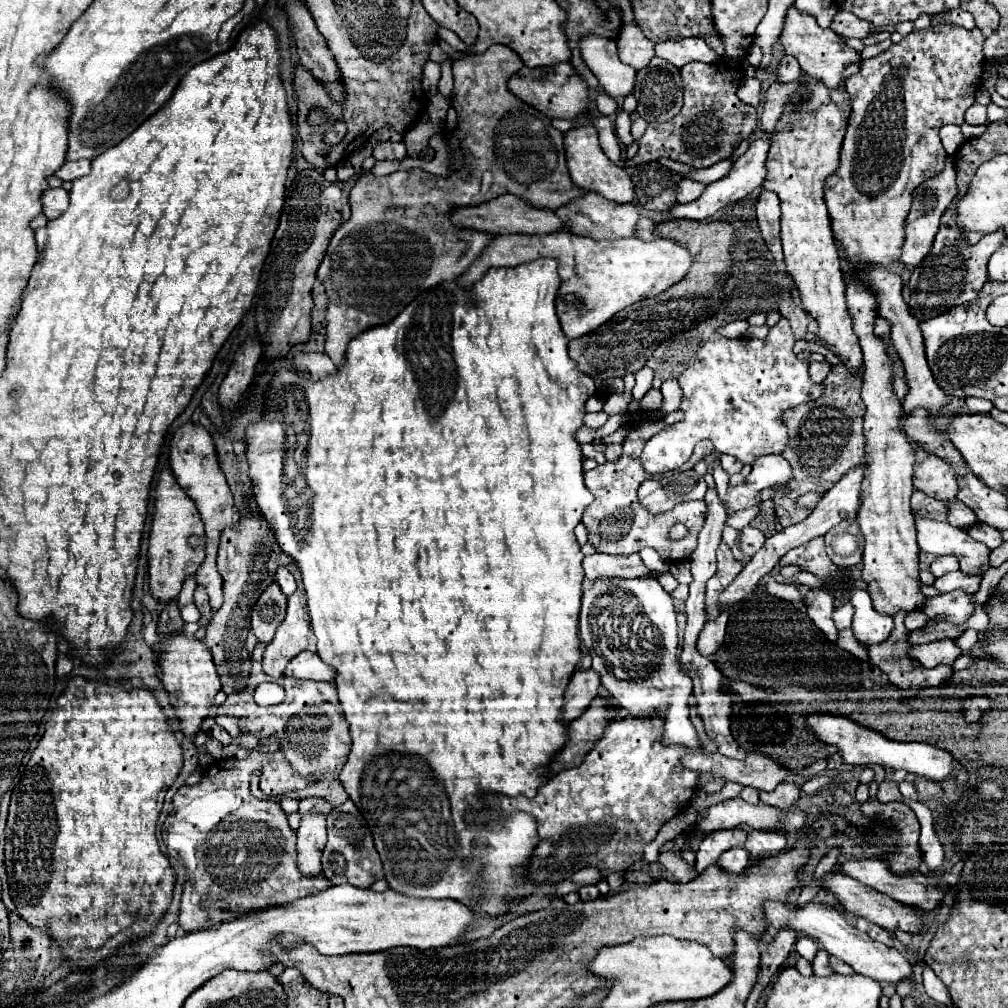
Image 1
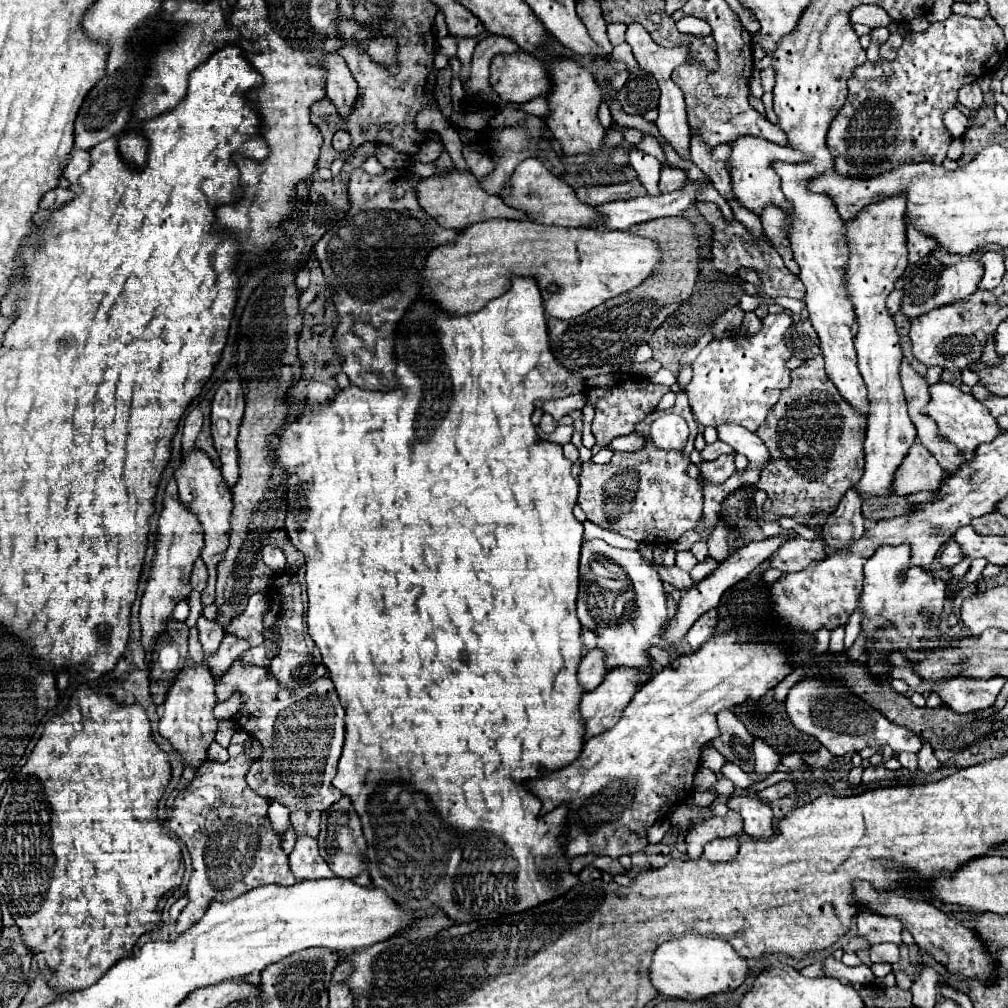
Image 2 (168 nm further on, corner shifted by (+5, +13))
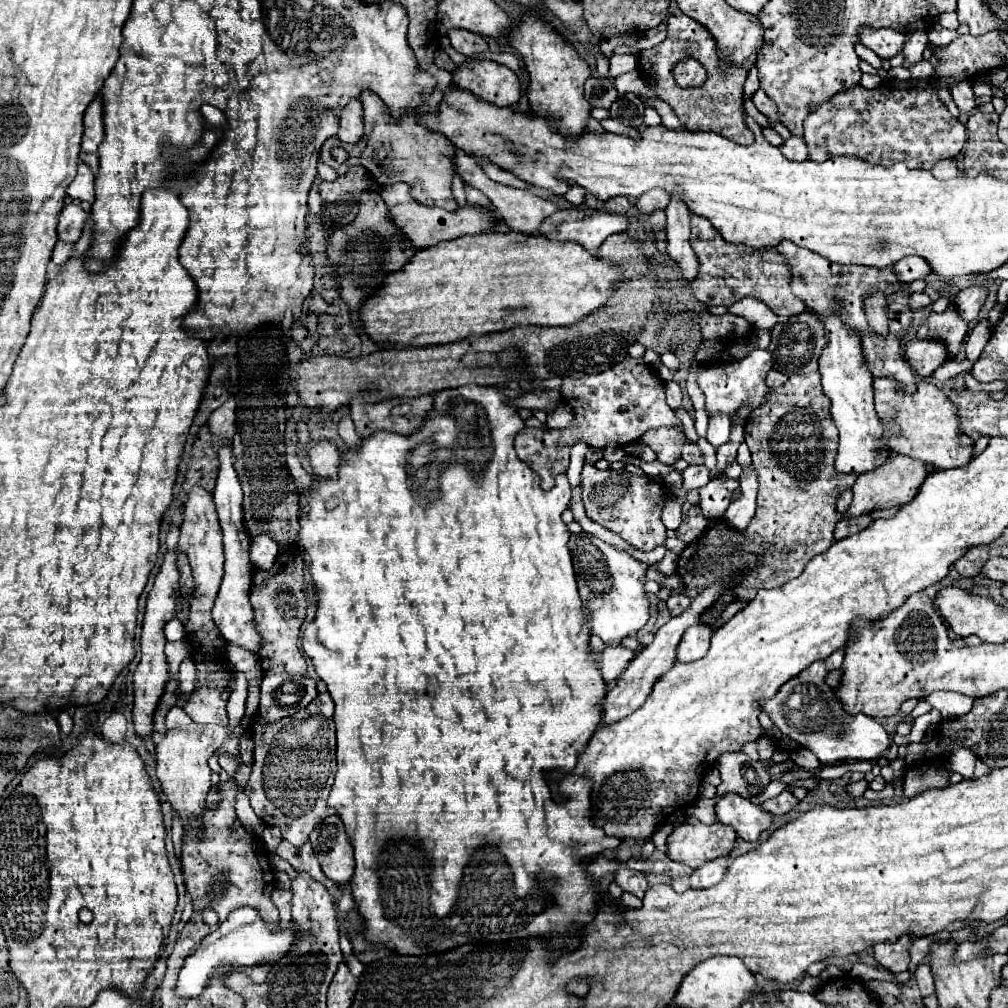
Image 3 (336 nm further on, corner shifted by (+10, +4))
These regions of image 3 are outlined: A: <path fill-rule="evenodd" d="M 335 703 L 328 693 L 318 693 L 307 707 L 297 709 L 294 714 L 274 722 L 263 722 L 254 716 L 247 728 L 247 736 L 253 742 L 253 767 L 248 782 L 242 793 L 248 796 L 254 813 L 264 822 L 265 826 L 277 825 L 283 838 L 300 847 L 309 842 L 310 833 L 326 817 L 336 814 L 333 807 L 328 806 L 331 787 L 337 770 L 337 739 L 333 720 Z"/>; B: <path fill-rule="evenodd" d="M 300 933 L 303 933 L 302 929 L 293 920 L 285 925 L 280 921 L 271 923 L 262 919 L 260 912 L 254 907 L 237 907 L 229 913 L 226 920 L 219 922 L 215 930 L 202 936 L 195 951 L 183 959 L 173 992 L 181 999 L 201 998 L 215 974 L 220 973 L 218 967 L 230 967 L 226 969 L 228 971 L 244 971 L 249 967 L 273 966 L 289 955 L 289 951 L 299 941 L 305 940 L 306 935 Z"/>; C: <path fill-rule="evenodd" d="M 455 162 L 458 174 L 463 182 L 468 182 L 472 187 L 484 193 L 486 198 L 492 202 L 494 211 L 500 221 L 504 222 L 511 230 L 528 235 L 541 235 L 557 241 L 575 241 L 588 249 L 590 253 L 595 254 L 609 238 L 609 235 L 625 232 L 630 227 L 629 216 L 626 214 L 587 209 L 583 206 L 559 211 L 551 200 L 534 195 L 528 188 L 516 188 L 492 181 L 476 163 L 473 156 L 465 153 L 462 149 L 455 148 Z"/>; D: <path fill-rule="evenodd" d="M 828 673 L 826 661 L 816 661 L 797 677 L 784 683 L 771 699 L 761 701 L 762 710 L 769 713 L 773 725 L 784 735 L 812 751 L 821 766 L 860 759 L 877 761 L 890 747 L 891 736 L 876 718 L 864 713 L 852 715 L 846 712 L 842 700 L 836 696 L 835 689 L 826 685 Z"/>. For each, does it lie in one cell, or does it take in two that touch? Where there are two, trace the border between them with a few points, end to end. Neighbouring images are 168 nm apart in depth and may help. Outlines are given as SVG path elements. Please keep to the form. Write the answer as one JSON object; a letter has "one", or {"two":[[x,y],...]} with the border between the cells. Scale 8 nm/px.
{"A":"one","B":"one","C":{"two":[[558,211],[556,210],[540,225],[540,234]]},"D":"one"}

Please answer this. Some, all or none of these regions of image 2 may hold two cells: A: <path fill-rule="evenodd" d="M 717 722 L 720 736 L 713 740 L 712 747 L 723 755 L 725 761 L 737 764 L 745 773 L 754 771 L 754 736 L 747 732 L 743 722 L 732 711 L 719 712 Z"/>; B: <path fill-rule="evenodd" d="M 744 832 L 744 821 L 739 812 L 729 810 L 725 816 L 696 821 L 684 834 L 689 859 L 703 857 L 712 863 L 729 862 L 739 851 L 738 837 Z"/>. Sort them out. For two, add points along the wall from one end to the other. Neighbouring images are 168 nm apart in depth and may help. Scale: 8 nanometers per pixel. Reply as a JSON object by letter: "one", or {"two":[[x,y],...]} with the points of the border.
{"A":"one","B":{"two":[[737,837],[716,837],[712,839],[703,848],[702,856]]}}

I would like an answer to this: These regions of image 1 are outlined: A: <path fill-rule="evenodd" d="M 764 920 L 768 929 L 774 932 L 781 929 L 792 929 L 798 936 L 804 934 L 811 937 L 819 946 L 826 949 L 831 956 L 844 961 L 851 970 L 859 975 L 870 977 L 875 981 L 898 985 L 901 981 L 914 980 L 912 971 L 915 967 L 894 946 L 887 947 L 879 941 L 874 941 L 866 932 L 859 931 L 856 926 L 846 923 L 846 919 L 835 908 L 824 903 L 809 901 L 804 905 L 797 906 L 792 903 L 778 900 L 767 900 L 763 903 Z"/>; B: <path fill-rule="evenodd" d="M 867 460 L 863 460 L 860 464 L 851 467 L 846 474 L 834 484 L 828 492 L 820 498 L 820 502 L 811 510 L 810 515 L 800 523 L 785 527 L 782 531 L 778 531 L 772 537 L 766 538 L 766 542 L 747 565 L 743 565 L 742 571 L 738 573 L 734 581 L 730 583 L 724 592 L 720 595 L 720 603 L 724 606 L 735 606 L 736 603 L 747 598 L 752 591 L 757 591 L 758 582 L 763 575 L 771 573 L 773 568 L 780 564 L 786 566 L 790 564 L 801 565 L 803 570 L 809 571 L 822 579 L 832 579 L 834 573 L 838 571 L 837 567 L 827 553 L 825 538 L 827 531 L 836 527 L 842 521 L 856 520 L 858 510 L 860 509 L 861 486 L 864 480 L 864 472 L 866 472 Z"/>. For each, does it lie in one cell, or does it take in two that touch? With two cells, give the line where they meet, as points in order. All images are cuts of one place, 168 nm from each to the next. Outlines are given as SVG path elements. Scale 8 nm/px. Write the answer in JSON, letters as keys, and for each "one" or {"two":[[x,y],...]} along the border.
{"A":"one","B":{"two":[[822,536],[816,536],[806,543],[801,543],[791,548],[779,560],[779,563]]}}

